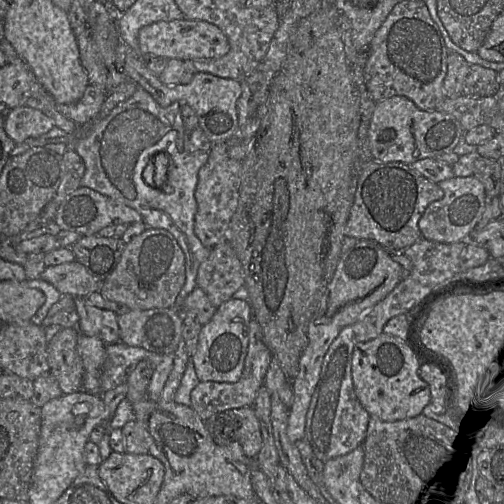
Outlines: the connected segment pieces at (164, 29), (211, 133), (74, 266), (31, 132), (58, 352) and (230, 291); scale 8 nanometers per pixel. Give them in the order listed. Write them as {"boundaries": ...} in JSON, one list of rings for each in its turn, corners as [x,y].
{"boundaries":[[[[178,19],[155,22],[140,29],[138,42],[143,55],[151,54],[183,61],[219,58],[226,55],[230,49],[224,32],[218,26],[204,20]]],[[[124,41],[116,47],[116,56],[117,63],[121,65],[126,77],[149,92],[160,106],[167,107],[174,102],[189,104],[197,114],[199,127],[212,144],[226,143],[234,134],[238,126],[237,100],[242,92],[241,81],[198,72],[186,85],[168,86],[146,67],[143,58],[137,56]]],[[[76,260],[46,267],[40,279],[53,285],[62,296],[74,298],[86,298],[99,291],[101,284]]],[[[27,106],[10,109],[4,118],[4,131],[15,143],[37,139],[54,127],[54,122],[41,111]]],[[[62,328],[47,343],[47,362],[49,372],[58,381],[59,387],[64,395],[72,394],[82,390],[83,362],[77,352],[77,338],[80,332],[75,328]]],[[[229,242],[211,249],[198,268],[196,284],[216,308],[244,286],[242,265]]]]}

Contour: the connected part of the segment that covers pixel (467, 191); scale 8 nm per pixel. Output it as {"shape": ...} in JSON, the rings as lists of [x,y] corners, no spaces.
{"shape":[[[453,177],[443,180],[438,186],[444,196],[428,205],[419,219],[418,226],[422,237],[439,243],[469,241],[485,207],[486,192],[484,185],[475,177]]]}

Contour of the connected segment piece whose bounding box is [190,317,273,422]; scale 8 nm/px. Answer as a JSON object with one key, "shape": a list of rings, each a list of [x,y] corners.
{"shape":[[[251,318],[248,325],[248,348],[245,356],[243,372],[237,382],[200,381],[191,392],[191,407],[205,422],[213,414],[233,408],[253,407],[253,403],[272,360],[272,353],[266,345],[259,323]]]}

